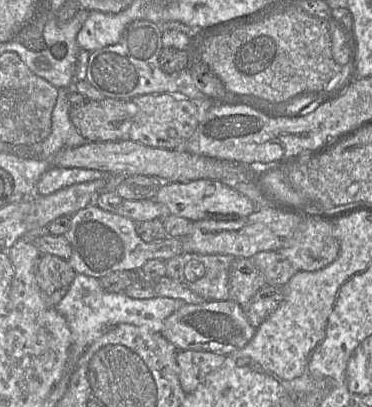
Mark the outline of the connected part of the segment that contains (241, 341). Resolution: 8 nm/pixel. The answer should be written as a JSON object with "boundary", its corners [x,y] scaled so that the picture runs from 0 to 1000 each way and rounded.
{"boundary":[[[624,737],[500,747],[444,789],[430,821],[478,862],[532,860],[613,872],[653,855],[685,823],[651,752]]]}

